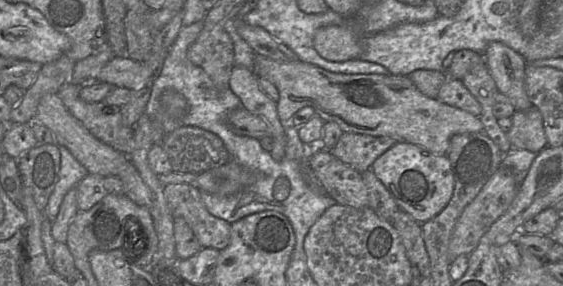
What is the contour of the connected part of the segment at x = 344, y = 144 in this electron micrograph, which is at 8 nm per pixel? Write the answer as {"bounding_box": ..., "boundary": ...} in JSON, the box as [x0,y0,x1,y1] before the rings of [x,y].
{"bounding_box":[328,133,397,174],"boundary":[[[343,133],[337,144],[328,150],[340,161],[362,174],[371,169],[377,158],[397,142],[391,137]]]}

